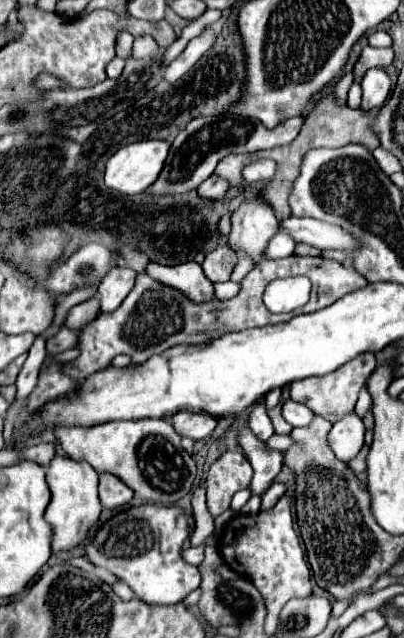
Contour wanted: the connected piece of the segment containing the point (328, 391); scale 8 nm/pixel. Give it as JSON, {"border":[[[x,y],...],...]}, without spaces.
{"border":[[[367,352],[367,354],[361,354],[361,356],[353,358],[351,362],[343,364],[339,370],[335,370],[335,372],[331,372],[327,376],[315,376],[315,378],[305,378],[305,380],[299,380],[299,382],[291,382],[291,386],[289,386],[291,400],[305,404],[317,416],[323,416],[325,420],[329,420],[333,424],[333,422],[337,422],[343,416],[353,412],[359,390],[365,386],[367,378],[375,370],[375,366],[377,366],[375,356],[371,352]]]}

